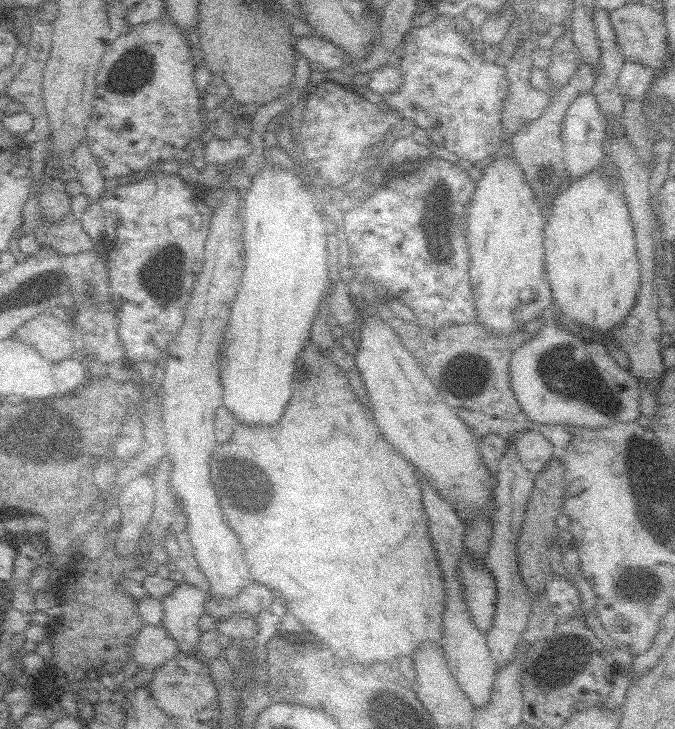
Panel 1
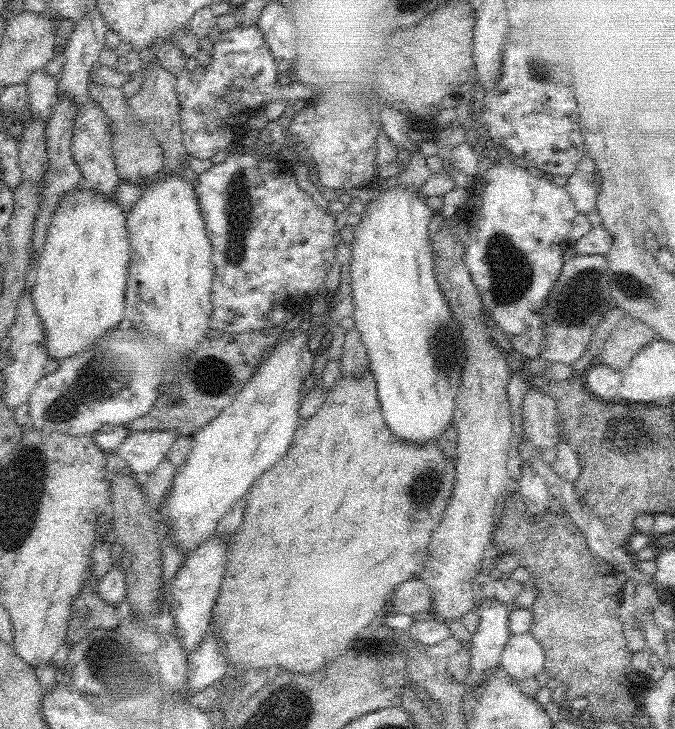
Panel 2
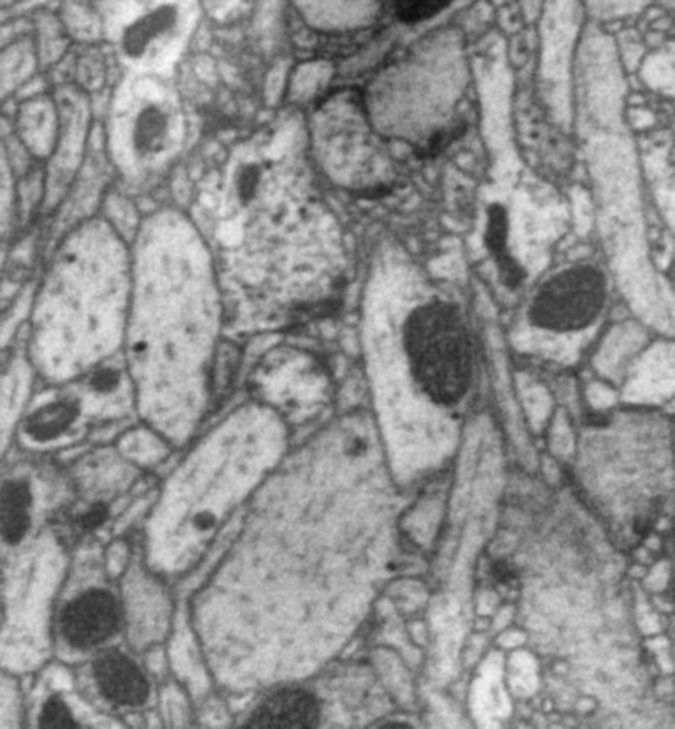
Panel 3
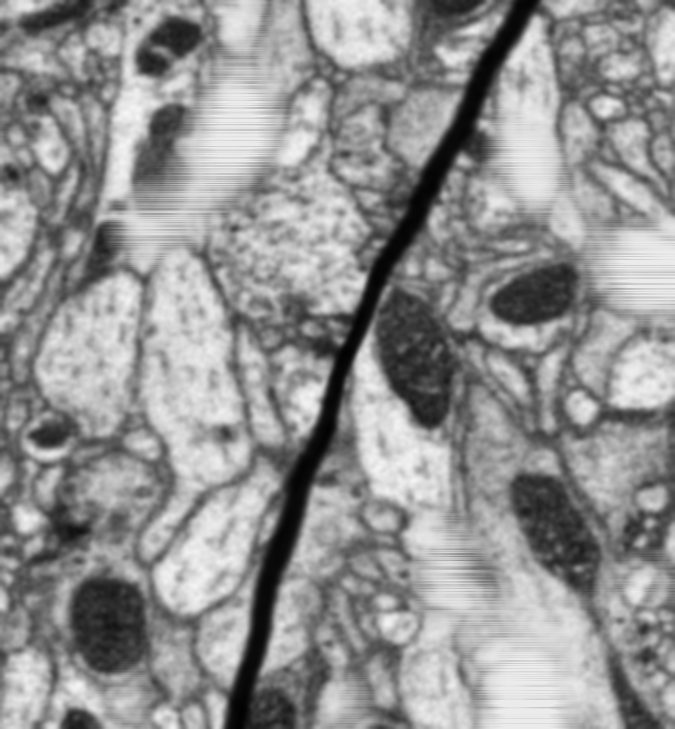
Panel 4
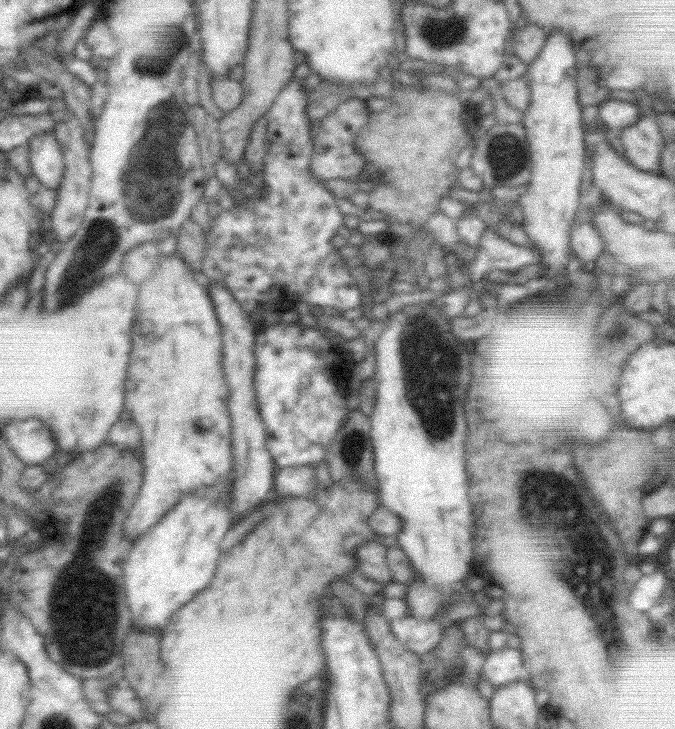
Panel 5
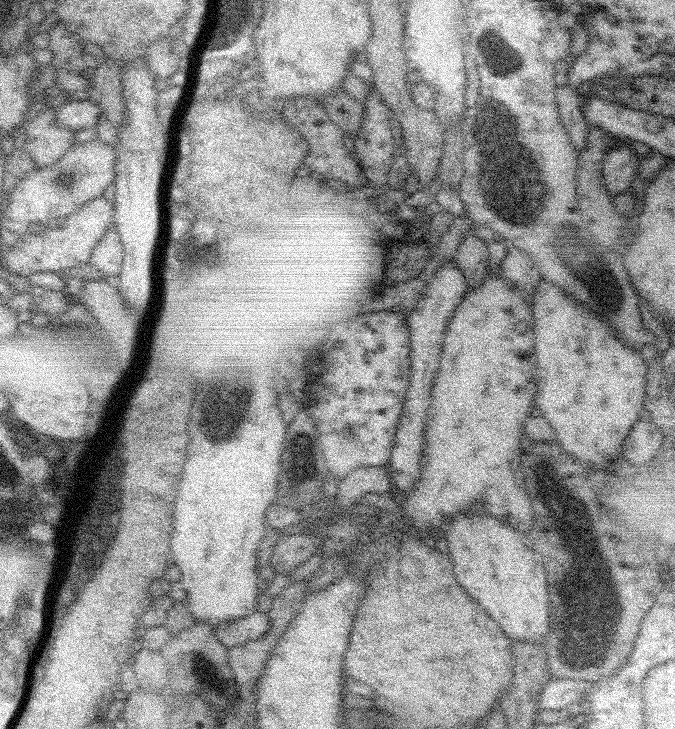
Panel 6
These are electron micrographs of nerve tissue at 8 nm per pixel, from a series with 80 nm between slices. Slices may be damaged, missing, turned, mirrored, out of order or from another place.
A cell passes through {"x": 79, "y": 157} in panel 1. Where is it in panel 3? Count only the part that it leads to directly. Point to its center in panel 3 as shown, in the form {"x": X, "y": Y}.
{"x": 581, "y": 200}

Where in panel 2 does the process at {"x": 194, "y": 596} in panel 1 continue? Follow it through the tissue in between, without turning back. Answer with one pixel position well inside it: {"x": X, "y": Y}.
{"x": 486, "y": 644}

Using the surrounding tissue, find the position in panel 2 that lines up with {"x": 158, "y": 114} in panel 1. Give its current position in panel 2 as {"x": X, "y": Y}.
{"x": 516, "y": 114}

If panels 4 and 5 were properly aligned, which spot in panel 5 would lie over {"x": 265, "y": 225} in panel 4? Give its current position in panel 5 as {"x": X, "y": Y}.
{"x": 257, "y": 222}

